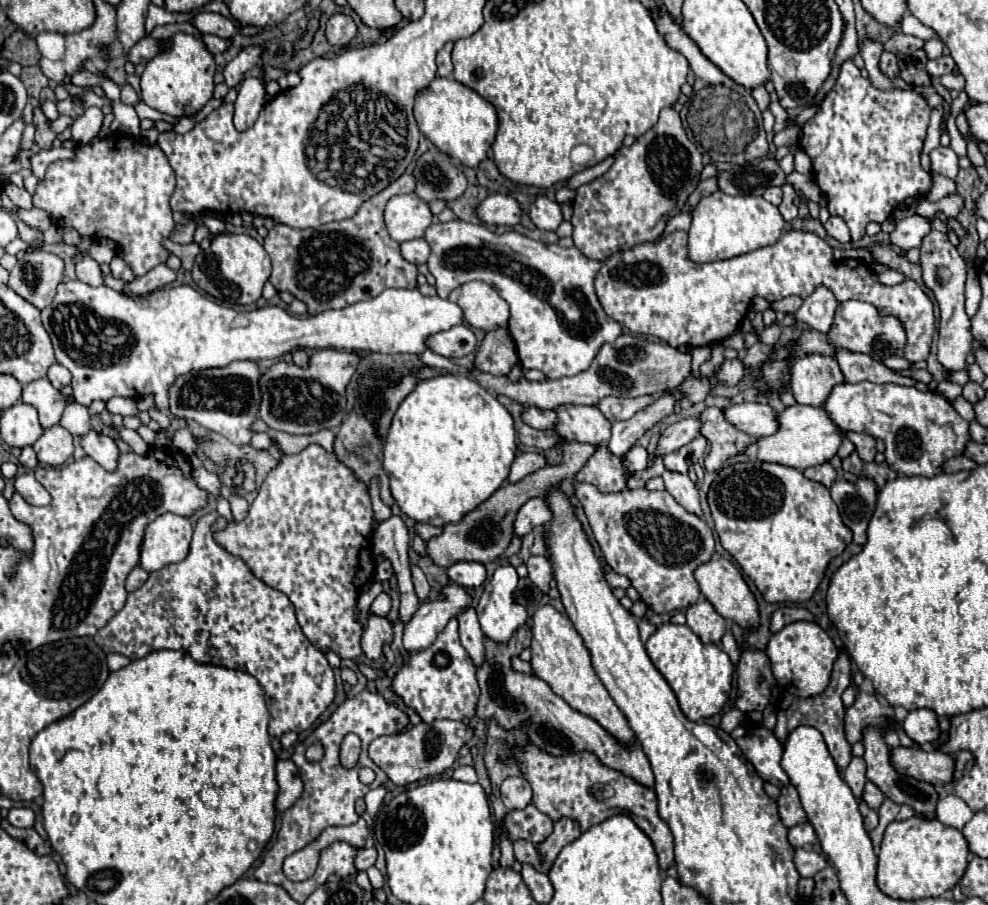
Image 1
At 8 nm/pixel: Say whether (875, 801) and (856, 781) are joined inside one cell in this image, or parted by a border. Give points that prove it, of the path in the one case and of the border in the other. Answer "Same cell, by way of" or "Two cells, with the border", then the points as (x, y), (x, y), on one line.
Two cells, with the border (861, 800), (867, 780)

